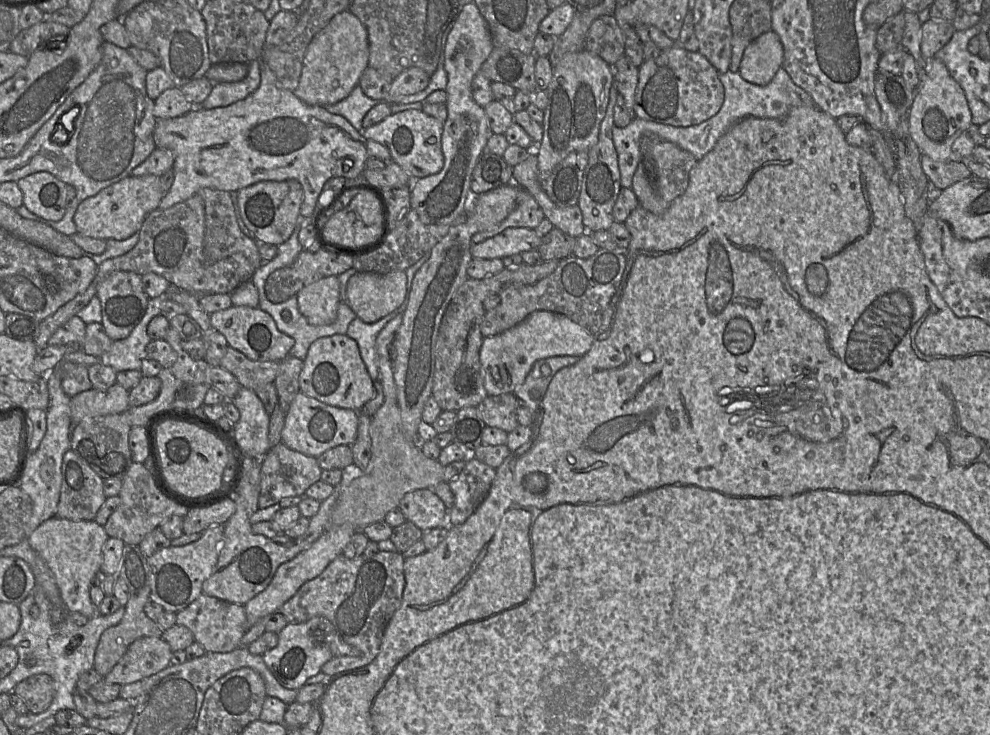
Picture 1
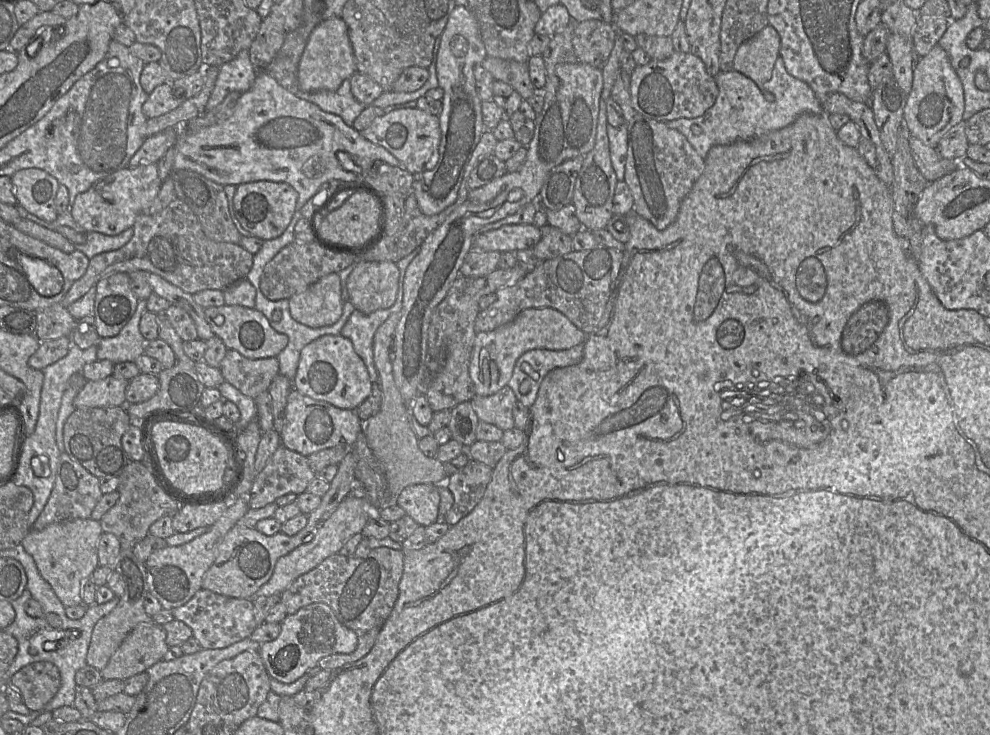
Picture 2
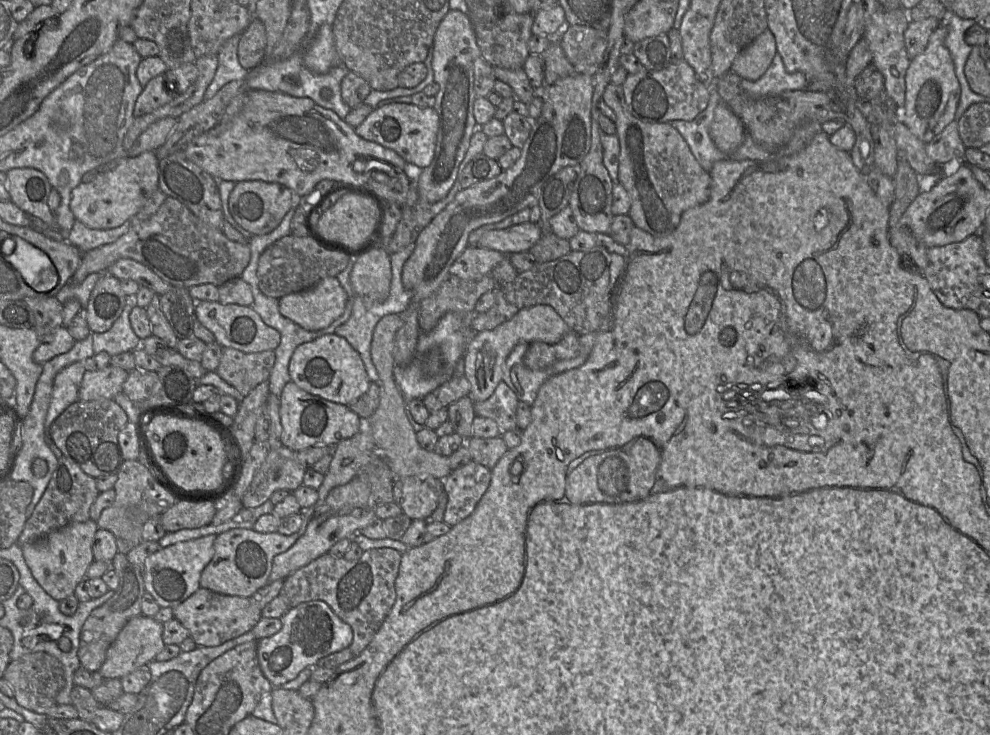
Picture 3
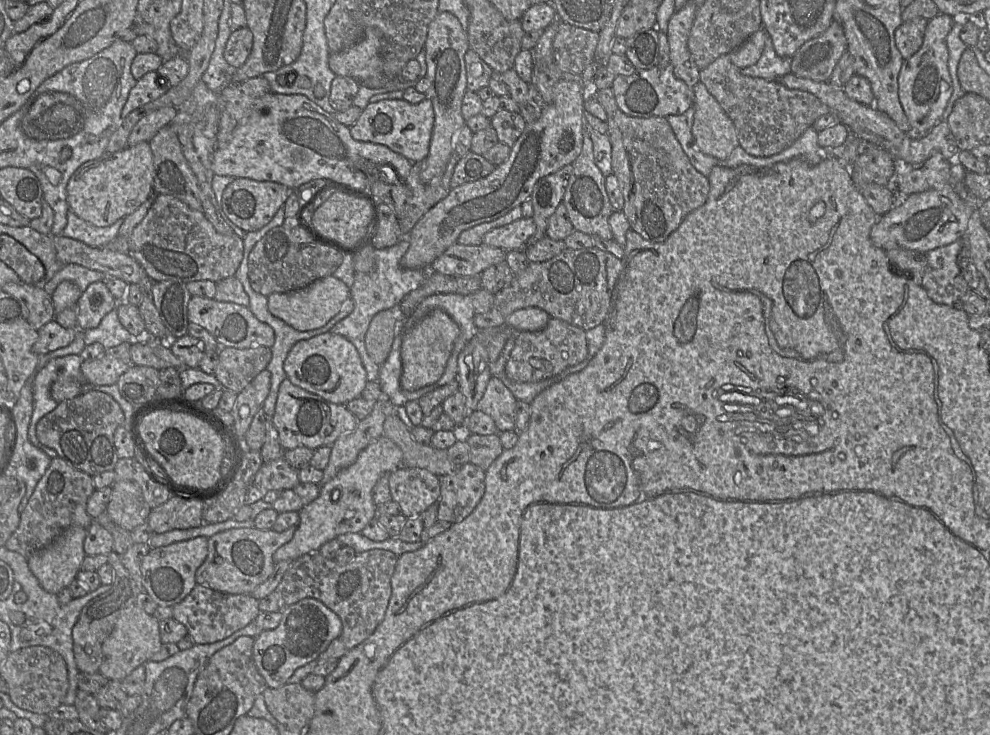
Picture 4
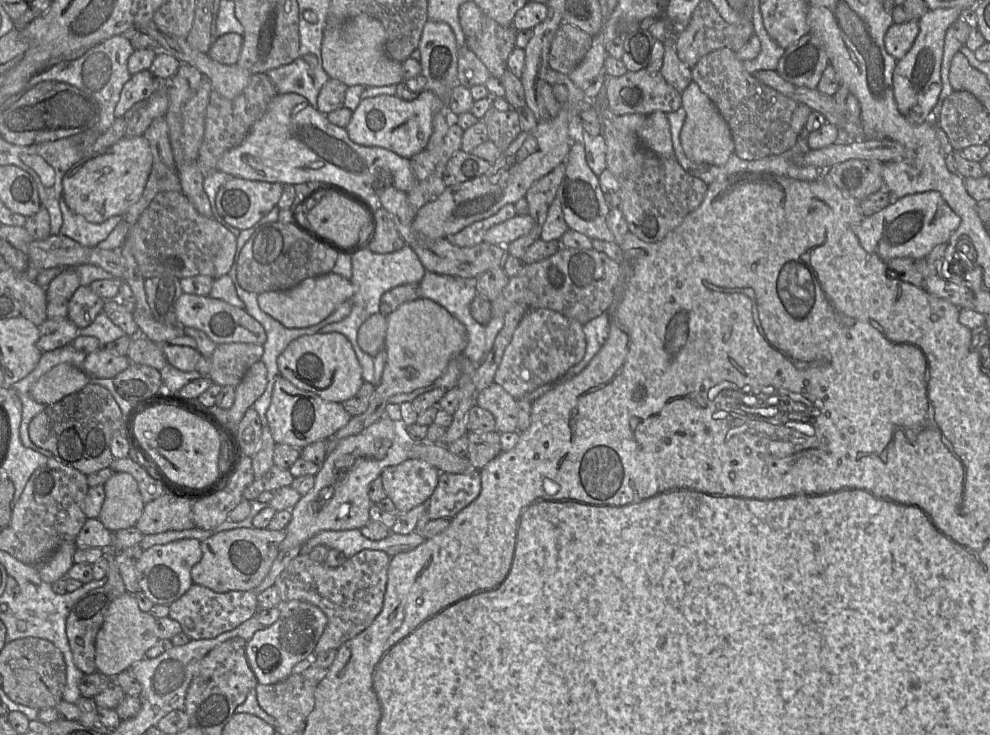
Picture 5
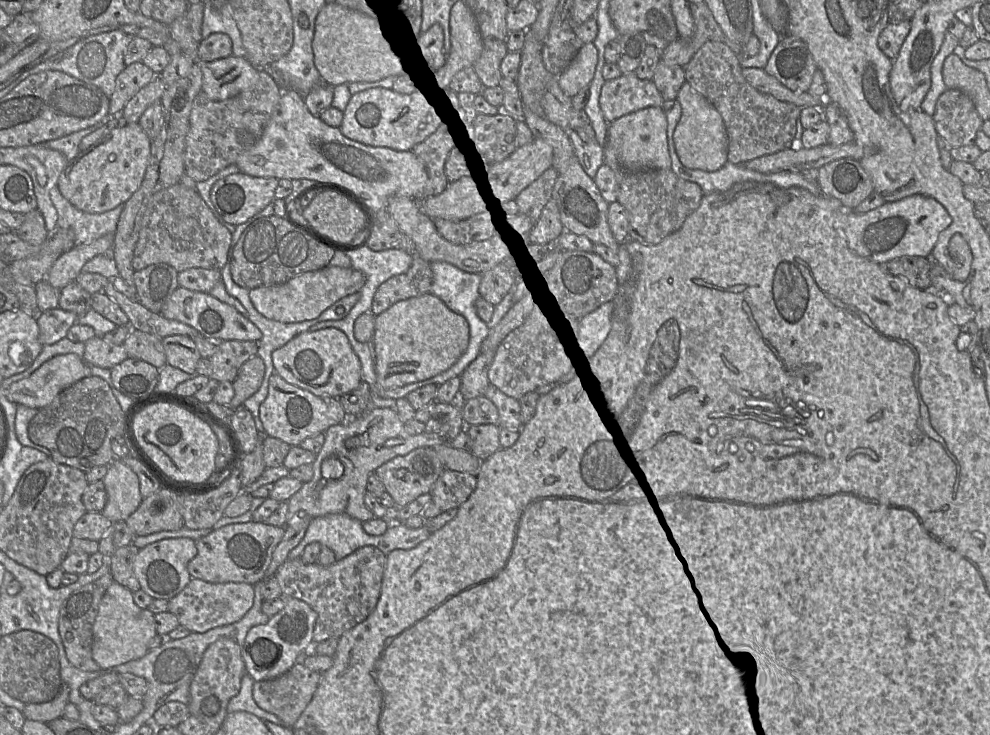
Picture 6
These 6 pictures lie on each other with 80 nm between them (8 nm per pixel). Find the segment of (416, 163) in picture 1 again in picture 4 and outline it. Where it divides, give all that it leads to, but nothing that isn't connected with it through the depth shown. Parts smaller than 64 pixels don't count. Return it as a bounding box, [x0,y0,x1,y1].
[349,97,434,163]

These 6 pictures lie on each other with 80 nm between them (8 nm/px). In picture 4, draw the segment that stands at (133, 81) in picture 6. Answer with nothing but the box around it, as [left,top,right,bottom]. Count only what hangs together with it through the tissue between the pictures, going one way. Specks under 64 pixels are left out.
[122,71,167,118]

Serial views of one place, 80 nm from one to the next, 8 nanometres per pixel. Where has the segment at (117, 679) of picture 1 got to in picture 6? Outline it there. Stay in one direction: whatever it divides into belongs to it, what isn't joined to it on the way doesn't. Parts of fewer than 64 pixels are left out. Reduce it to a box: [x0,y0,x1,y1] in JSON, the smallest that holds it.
[92,582,156,670]

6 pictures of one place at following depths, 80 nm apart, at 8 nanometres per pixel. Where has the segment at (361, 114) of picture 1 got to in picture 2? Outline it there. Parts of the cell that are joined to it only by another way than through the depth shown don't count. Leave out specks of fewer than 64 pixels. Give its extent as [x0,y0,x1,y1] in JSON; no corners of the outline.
[286,76,367,127]

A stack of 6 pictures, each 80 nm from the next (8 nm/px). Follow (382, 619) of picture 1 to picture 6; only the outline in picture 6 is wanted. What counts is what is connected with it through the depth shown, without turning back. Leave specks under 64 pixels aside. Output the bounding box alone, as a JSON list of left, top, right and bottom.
[274,546,386,644]

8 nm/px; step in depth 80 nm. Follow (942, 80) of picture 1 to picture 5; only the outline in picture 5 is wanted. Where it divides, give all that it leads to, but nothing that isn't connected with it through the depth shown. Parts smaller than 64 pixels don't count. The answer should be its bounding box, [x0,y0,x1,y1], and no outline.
[892,8,960,123]

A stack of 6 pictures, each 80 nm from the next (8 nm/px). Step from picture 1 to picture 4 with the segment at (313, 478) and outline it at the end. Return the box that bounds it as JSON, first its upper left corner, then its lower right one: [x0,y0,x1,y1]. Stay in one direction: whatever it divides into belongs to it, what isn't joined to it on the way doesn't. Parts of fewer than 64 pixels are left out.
[244,456,299,505]

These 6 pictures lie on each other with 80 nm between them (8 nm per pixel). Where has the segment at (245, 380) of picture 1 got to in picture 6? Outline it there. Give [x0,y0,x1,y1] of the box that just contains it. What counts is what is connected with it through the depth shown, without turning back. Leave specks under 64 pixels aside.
[209,340,258,382]

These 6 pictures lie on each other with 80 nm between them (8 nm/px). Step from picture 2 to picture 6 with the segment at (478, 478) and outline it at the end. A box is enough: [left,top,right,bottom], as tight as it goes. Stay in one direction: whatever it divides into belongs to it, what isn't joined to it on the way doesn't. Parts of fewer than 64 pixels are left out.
[420,469,476,519]

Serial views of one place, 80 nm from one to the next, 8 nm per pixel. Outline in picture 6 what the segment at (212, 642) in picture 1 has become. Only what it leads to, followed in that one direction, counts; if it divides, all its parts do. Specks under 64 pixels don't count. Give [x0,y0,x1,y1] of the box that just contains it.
[168,578,254,634]

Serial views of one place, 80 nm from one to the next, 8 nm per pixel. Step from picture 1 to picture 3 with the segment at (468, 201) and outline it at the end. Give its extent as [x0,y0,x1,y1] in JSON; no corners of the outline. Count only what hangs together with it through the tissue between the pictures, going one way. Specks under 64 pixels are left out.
[415,9,481,203]

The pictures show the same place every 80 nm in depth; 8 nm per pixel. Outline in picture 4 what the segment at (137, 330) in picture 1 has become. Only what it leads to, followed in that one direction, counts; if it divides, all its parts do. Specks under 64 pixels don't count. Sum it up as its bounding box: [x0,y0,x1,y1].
[84,309,134,349]

